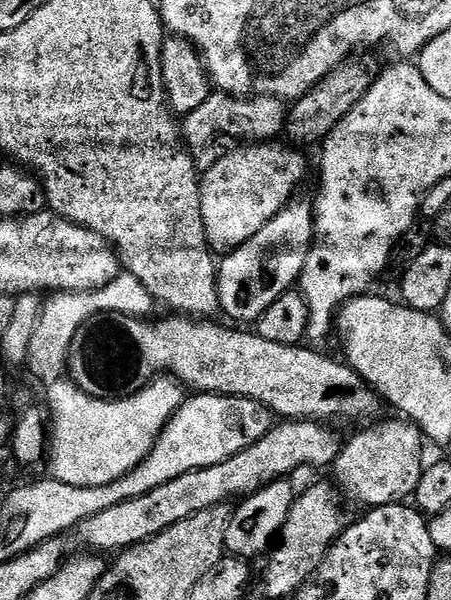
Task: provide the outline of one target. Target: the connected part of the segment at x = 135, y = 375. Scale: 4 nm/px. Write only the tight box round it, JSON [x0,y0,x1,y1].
[65,314,380,424]

